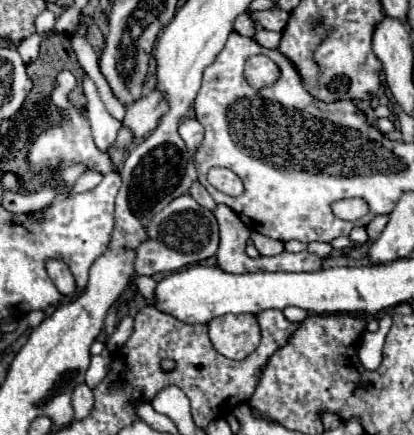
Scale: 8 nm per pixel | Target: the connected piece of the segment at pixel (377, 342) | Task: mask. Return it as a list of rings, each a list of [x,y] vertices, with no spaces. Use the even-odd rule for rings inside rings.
[[[386,313],[382,319],[380,319],[380,329],[376,331],[374,337],[362,337],[360,339],[360,363],[366,367],[366,369],[376,369],[382,361],[382,345],[384,345],[384,337],[386,333],[390,331],[392,327],[392,315]]]

